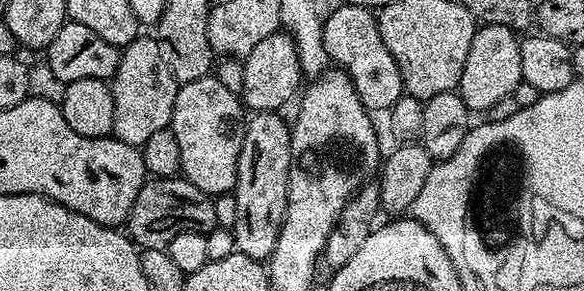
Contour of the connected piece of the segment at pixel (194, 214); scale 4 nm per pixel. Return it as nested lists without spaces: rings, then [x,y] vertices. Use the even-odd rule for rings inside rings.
[[[150,176],[140,188],[140,196],[136,196],[136,204],[132,204],[124,226],[130,241],[142,250],[166,250],[181,233],[207,235],[218,226],[214,201],[211,195],[200,192],[200,188],[196,188],[196,184],[192,184],[187,178]]]

